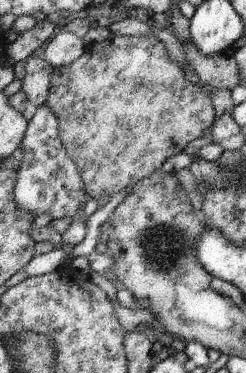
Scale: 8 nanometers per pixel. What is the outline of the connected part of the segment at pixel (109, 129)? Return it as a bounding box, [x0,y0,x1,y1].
[45,35,216,199]

